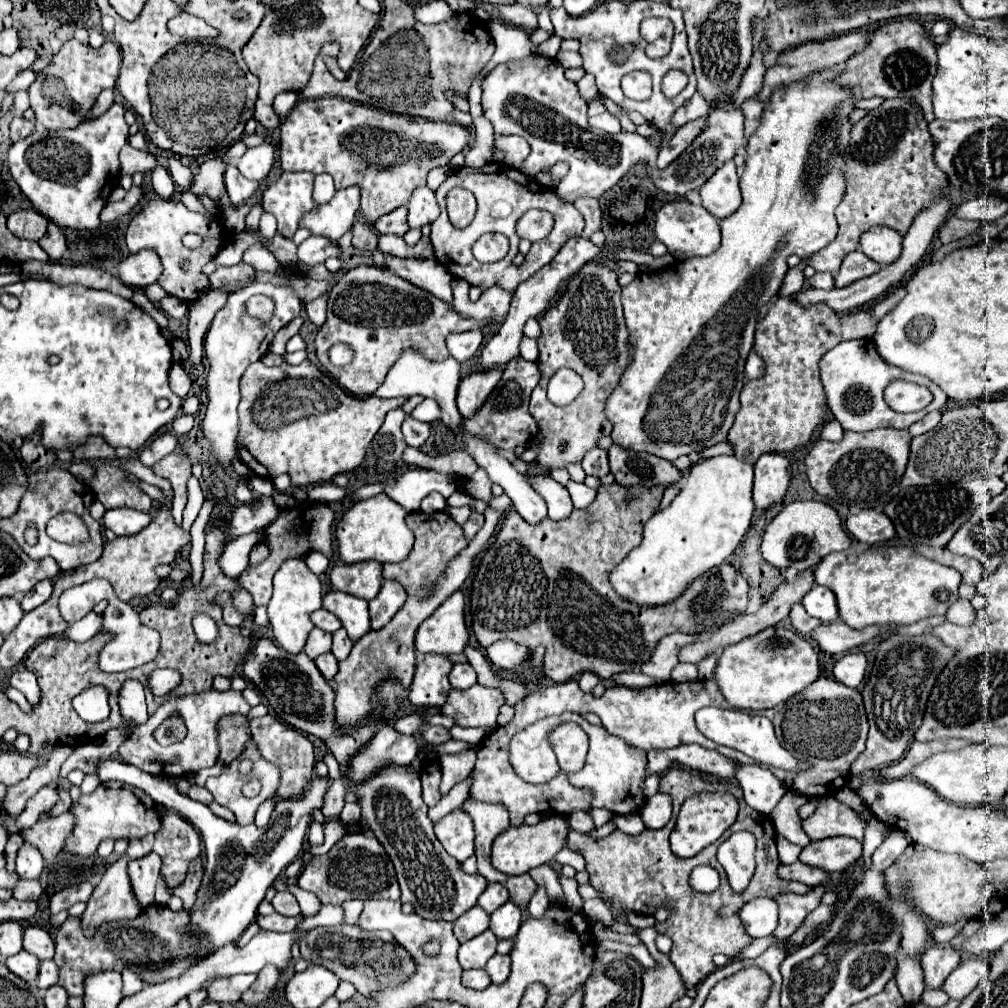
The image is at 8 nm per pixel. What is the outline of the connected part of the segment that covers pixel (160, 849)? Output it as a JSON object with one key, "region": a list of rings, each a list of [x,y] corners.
{"region":[[[164,812],[162,814],[162,830],[156,834],[154,852],[162,858],[162,874],[170,890],[174,890],[178,884],[184,882],[184,876],[188,872],[188,864],[200,856],[200,836],[176,812]]]}

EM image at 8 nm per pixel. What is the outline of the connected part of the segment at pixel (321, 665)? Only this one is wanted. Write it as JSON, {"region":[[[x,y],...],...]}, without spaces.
{"region":[[[326,652],[326,654],[318,656],[314,662],[316,662],[318,670],[322,672],[322,676],[324,676],[326,680],[332,680],[332,678],[336,676],[336,672],[338,672],[338,660],[334,658],[332,652]]]}

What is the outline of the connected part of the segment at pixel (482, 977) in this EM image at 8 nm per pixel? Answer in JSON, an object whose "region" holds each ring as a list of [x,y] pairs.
{"region":[[[464,970],[462,984],[474,990],[484,990],[486,986],[490,986],[490,976],[486,974],[486,970]]]}

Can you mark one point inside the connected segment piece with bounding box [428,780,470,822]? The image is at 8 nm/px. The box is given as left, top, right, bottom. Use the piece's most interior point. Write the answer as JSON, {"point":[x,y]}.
{"point":[455,798]}

